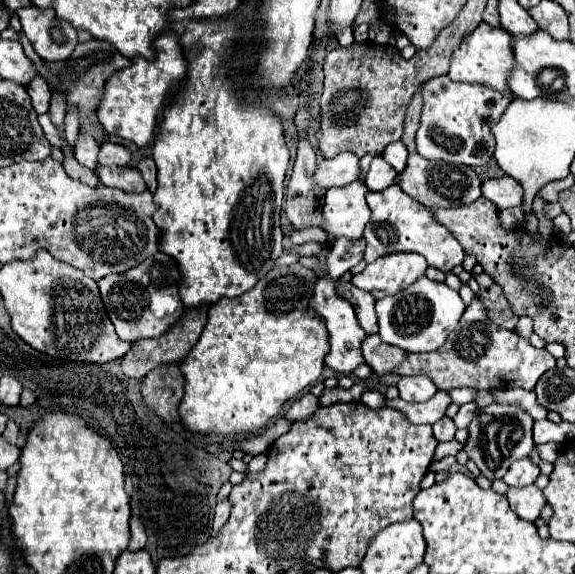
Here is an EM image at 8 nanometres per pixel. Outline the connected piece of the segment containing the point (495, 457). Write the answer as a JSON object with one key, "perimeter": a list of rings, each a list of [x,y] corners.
{"perimeter":[[[498,403],[488,405],[480,411],[480,415],[476,415],[476,419],[472,419],[468,427],[470,437],[466,441],[464,451],[468,453],[468,459],[476,463],[476,467],[486,479],[490,481],[502,479],[516,459],[530,455],[534,447],[532,425],[534,425],[534,419],[518,405],[498,405]]]}

